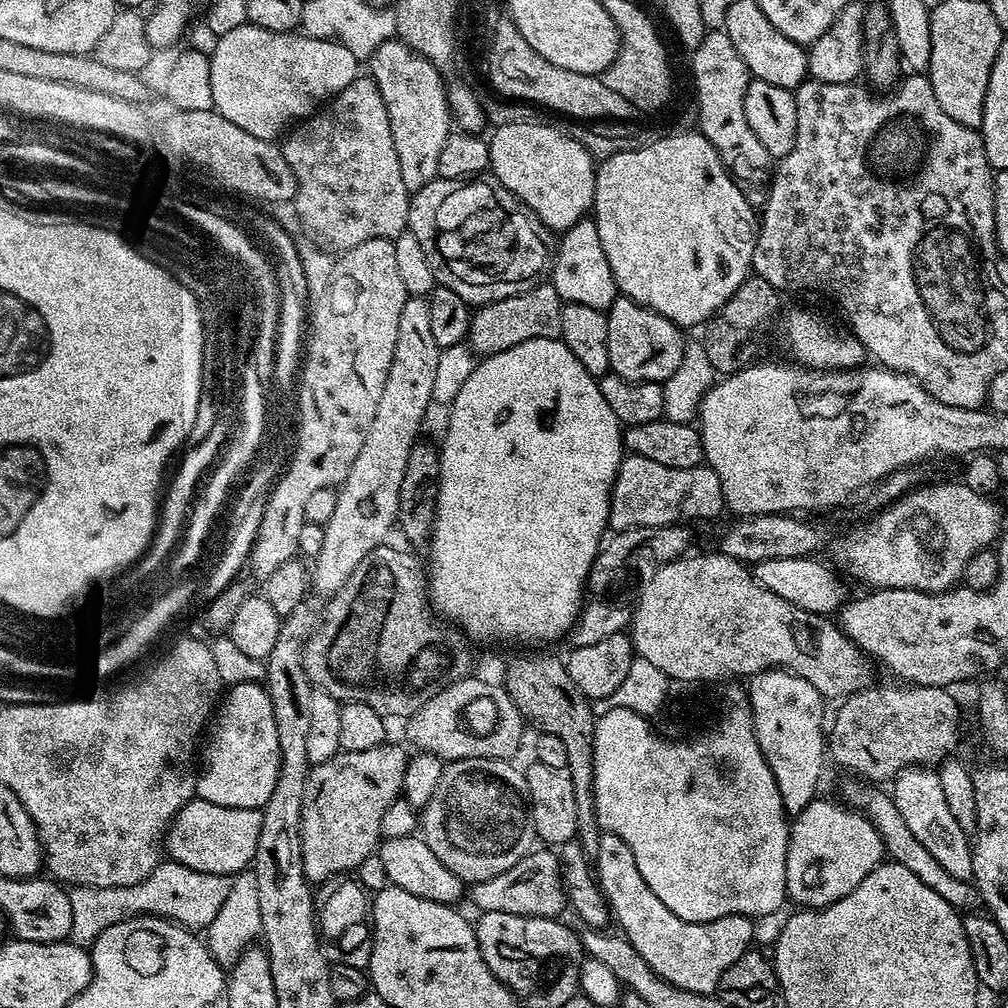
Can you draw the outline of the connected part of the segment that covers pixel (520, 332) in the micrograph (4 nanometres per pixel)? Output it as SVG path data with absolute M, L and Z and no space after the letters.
M551 283L539 284L530 286L516 296L479 305L473 311L466 340L477 357L493 356L502 350L510 350L510 346L518 346L518 342L534 338L554 340L559 337L562 330L562 301Z

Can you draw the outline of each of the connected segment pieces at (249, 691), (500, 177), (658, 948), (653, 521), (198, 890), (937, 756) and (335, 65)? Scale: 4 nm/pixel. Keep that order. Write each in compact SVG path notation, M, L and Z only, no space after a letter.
M261 683L231 685L207 725L198 766L196 791L201 800L222 807L261 809L270 798L280 769L273 704Z
M540 123L499 125L488 140L490 172L496 175L495 183L503 191L511 192L527 210L540 214L540 223L545 229L553 228L556 234L563 234L567 228L585 219L593 211L597 165L591 152L567 131L559 132L548 124Z
M601 835L594 856L594 870L598 875L600 887L610 897L611 915L615 923L617 920L624 927L623 935L632 943L634 950L638 950L638 954L646 958L646 962L652 968L662 970L664 980L668 984L703 996L715 993L720 987L720 976L726 974L730 965L738 962L738 958L742 958L744 952L749 951L751 944L748 943L752 940L753 921L747 916L727 916L718 918L714 922L695 924L678 918L678 914L670 914L670 910L666 910L666 906L658 902L658 894L654 894L650 886L646 886L646 878L638 874L638 866L634 866L634 854L630 854L630 846L626 846L622 838Z
M628 454L621 459L616 472L606 524L612 527L613 533L617 533L631 528L712 520L724 511L722 482L712 468L671 468L662 466L662 462L650 462L650 458Z
M165 859L142 882L134 886L75 886L69 891L70 910L74 914L73 929L84 932L83 943L90 946L110 926L135 916L160 916L181 924L189 930L207 930L230 890L232 880L227 876L212 873L200 873L178 861Z
M914 684L911 686L898 686L902 688L876 688L877 686L869 686L863 688L860 692L855 692L854 695L847 697L843 701L844 704L836 712L836 717L831 717L830 731L826 736L826 744L830 749L830 756L837 760L840 764L845 764L857 777L863 778L868 782L885 782L891 781L902 771L903 768L911 768L913 766L936 766L941 763L949 754L956 748L956 739L960 736L960 708L956 705L956 700L951 696L947 687L935 688L932 684Z
M245 22L215 42L216 49L210 52L210 88L214 90L215 110L234 122L234 126L242 126L246 134L254 134L254 138L275 141L280 131L283 133L293 122L307 117L317 106L337 96L358 75L358 61L346 46L296 30L271 32Z

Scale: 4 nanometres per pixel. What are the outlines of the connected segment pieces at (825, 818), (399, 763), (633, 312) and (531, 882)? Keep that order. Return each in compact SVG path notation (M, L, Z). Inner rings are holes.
M817 798L803 810L795 813L788 833L788 857L786 858L787 899L804 910L829 908L834 902L846 898L885 859L883 838L867 817L851 807L832 800Z
M385 742L370 750L339 751L334 758L309 767L306 790L302 794L302 870L304 877L313 885L320 886L333 878L355 873L357 866L366 862L378 848L382 814L394 801L401 799L404 786L404 771L409 753L404 753L396 744Z
M623 294L606 309L610 369L615 375L634 382L658 384L678 370L684 357L685 333L662 314L634 302Z
M533 850L523 856L510 870L489 880L471 885L470 896L480 912L501 912L523 916L559 917L566 908L564 878L560 874L560 857L552 850Z

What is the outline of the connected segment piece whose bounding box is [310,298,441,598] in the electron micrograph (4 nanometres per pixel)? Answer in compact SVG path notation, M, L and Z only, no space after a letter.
M409 298L406 306L402 306L402 314L398 318L398 342L394 342L394 358L390 362L390 370L386 374L386 386L382 386L382 398L378 398L378 410L374 410L374 422L370 422L370 430L366 430L366 438L362 442L362 450L358 450L358 458L354 458L354 466L350 466L350 474L346 474L346 478L338 485L336 494L336 505L334 506L334 515L330 517L330 522L323 525L325 538L322 541L322 550L319 550L314 563L310 568L310 588L313 593L330 598L338 590L342 590L342 586L346 586L346 578L350 578L350 574L354 574L354 570L358 570L358 562L362 562L362 558L366 558L366 554L370 554L370 550L381 547L385 543L384 540L388 536L388 531L394 528L397 523L398 512L398 496L399 487L402 483L403 475L406 471L406 462L408 452L412 445L415 444L420 435L420 423L424 420L424 415L428 412L428 407L433 407L432 391L434 390L434 377L438 371L438 354L440 347L434 342L434 333L430 331L430 306L427 299Z

